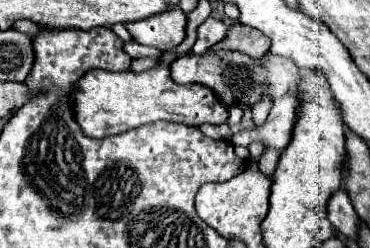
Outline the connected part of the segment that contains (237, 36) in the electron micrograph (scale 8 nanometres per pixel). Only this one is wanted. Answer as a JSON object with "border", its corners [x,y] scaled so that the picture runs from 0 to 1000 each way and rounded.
{"border":[[[632,93],[632,101],[622,101],[616,141],[595,173],[584,173],[573,198],[584,198],[584,206],[595,206],[595,198],[654,206],[654,214],[697,238],[714,222],[714,206],[730,198],[730,173],[724,173],[724,149],[708,141],[703,125],[676,117],[654,93]]]}

